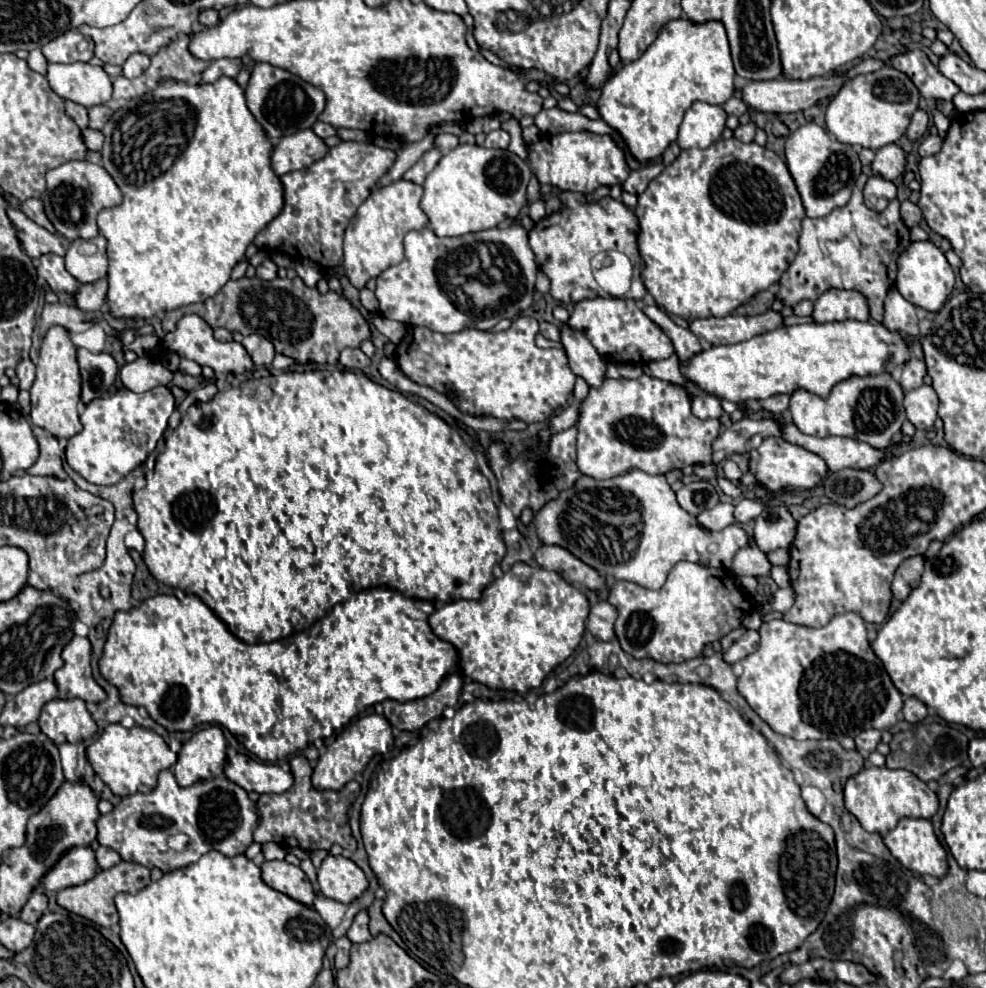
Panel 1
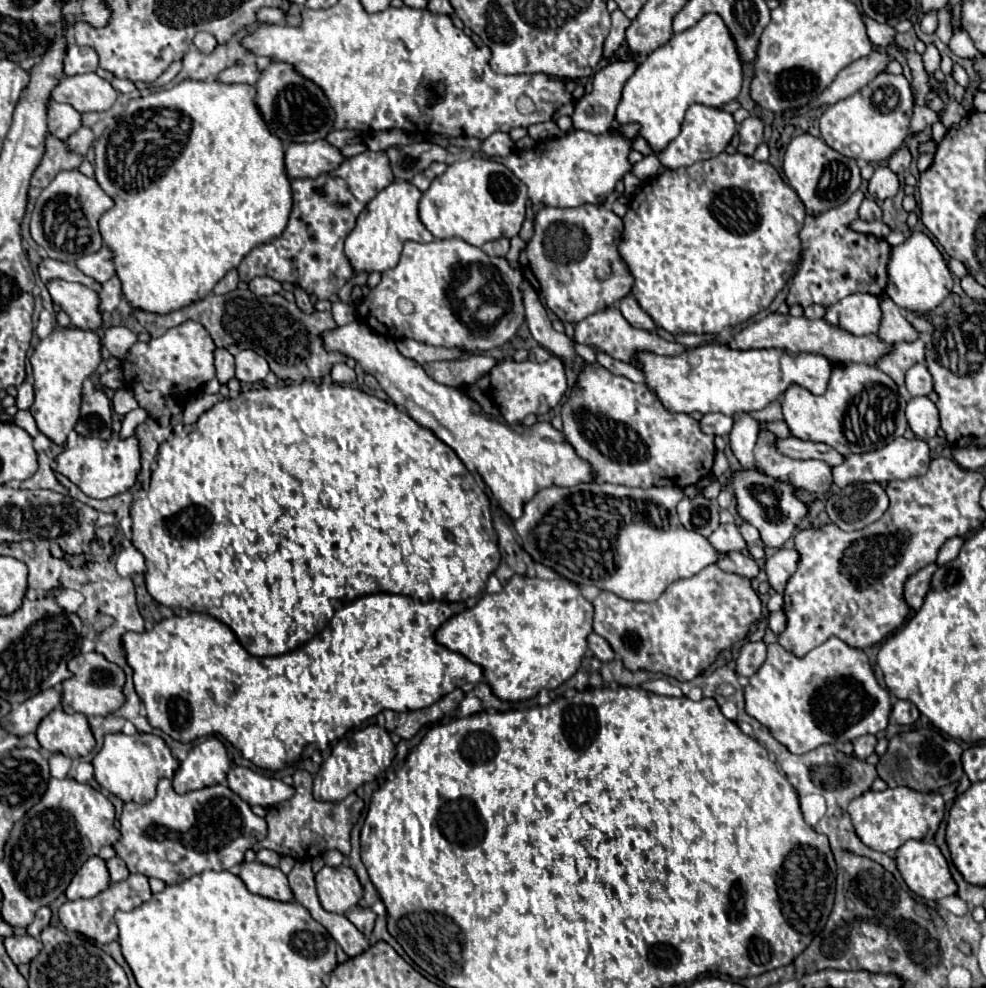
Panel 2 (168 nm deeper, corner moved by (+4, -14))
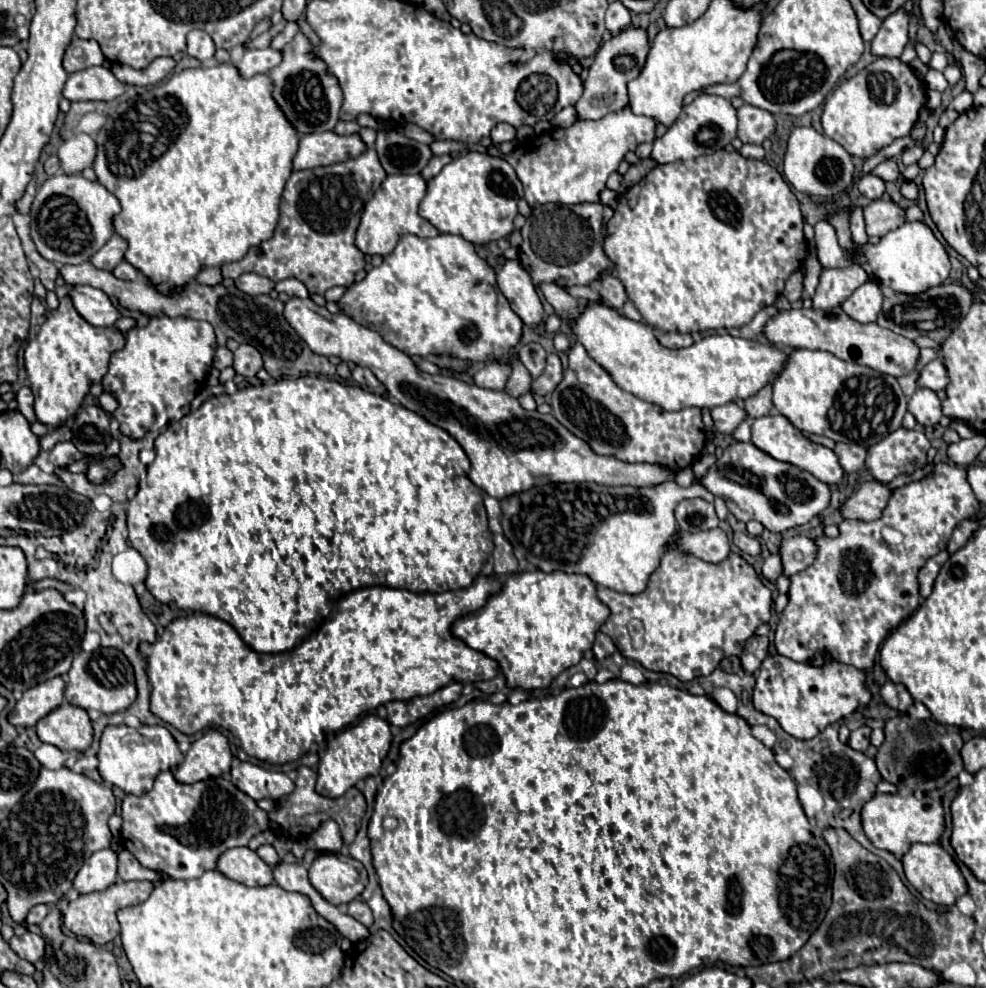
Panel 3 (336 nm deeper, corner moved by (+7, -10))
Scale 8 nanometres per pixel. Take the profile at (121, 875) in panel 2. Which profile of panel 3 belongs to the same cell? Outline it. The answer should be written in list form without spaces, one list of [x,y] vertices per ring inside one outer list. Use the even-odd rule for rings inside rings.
[[[128,850],[118,852],[118,876],[122,880],[150,880],[156,882],[160,880],[160,874],[156,870],[148,870],[144,866],[140,866],[140,862],[136,862],[136,858],[132,854],[128,854]]]

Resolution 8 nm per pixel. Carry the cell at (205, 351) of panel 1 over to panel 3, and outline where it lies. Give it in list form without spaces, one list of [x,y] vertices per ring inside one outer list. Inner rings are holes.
[[[150,318],[146,328],[132,328],[126,334],[126,346],[112,354],[108,374],[102,380],[104,392],[110,392],[118,408],[112,418],[118,420],[118,430],[138,440],[150,430],[160,430],[171,420],[180,420],[190,413],[193,397],[180,395],[192,382],[202,382],[216,352],[216,336],[210,322],[192,318]]]

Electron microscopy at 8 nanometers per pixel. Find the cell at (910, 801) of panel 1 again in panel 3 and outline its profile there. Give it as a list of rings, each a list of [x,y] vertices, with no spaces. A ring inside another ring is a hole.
[[[876,794],[870,802],[866,802],[862,810],[862,826],[876,848],[884,848],[896,856],[904,856],[916,842],[938,842],[946,828],[942,802],[932,798],[918,800],[914,796],[904,798],[900,794]]]

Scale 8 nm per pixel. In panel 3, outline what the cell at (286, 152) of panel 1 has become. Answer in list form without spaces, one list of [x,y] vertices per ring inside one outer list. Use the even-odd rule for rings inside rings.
[[[320,132],[320,134],[302,134],[300,148],[294,156],[294,170],[330,166],[336,162],[344,162],[348,158],[360,156],[368,146],[362,142],[358,134],[340,136],[336,132]]]

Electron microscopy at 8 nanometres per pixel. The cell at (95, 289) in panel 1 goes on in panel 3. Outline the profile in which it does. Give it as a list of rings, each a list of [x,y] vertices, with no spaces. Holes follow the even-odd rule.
[[[122,260],[122,262],[112,270],[112,274],[114,274],[116,278],[122,278],[122,280],[136,280],[136,278],[140,278],[140,272],[138,272],[132,264],[128,264],[126,260]]]

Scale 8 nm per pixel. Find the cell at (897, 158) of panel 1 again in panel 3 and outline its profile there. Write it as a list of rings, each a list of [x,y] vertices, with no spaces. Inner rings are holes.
[[[866,174],[858,180],[858,192],[864,196],[864,198],[870,198],[870,200],[878,200],[882,198],[884,194],[884,180],[880,180],[878,176],[872,176],[872,174]]]

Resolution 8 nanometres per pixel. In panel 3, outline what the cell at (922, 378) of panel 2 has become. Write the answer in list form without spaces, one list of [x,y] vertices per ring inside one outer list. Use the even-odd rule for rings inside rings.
[[[942,360],[930,362],[930,364],[922,370],[920,380],[918,380],[918,386],[930,388],[930,390],[934,390],[934,392],[946,390],[946,386],[948,386],[948,370],[944,370],[944,362],[942,362]]]

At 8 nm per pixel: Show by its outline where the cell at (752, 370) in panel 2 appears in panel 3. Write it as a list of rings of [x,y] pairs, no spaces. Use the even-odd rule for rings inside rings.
[[[586,302],[582,314],[566,324],[588,356],[608,370],[622,390],[664,410],[682,410],[688,406],[712,408],[746,400],[776,378],[786,362],[786,354],[776,346],[730,334],[712,334],[688,348],[670,350],[660,346],[652,326],[630,320],[620,310],[602,302]]]

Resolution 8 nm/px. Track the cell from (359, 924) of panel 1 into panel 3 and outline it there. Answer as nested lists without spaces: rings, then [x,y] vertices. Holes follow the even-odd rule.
[[[352,900],[348,904],[348,914],[352,918],[356,918],[358,922],[362,922],[366,928],[372,926],[372,910],[368,908],[368,904],[364,900]]]

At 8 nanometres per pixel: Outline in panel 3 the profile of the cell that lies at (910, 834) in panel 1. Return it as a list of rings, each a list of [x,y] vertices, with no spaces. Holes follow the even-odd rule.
[[[914,844],[910,852],[902,858],[904,872],[908,882],[926,898],[942,906],[954,906],[956,900],[968,894],[968,884],[954,862],[954,858],[940,846],[940,844]]]

